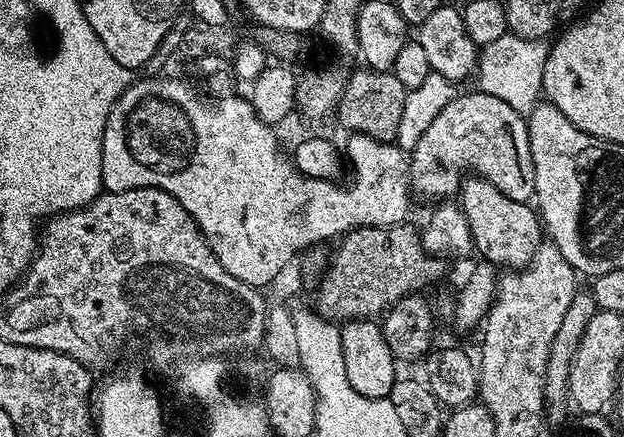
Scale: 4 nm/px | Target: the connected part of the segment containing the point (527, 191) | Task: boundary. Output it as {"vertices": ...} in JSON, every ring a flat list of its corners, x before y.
{"vertices":[[481,91,474,93,459,92,428,123,424,135,420,135,420,143,409,154,410,162,410,187,415,194,422,197,438,197,434,199,450,199,459,192,460,186,471,173,483,177,492,187,504,191,508,199,529,202,534,197,534,164,532,163,532,147,528,143,528,131,526,130,526,117,521,113,512,111,504,99,496,99,496,95,488,95]]}

